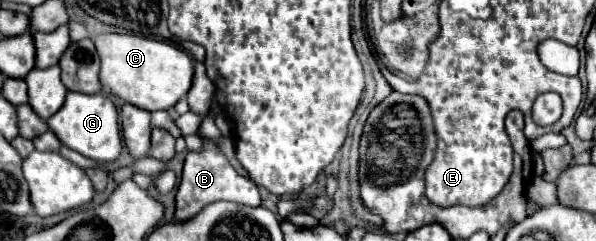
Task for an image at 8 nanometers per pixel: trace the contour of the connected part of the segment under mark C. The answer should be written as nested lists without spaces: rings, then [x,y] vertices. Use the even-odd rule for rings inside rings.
[[[105,33],[96,36],[94,44],[102,60],[102,68],[100,68],[102,86],[110,94],[122,98],[124,102],[130,102],[148,112],[168,110],[190,90],[194,60],[188,52],[180,50],[170,42],[134,33]]]

